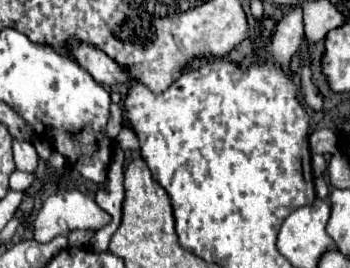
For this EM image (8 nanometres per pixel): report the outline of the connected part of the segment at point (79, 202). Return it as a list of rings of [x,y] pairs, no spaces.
[[[57,189],[41,207],[37,213],[37,219],[33,223],[33,239],[37,243],[49,243],[57,235],[67,235],[73,229],[101,229],[107,225],[111,217],[95,203],[93,197],[81,193],[79,189]]]

